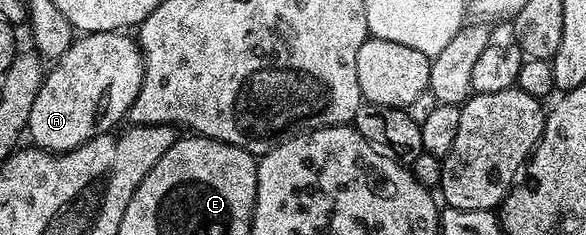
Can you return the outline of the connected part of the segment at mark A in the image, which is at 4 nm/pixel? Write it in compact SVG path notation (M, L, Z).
M110 30L96 34L84 33L76 37L60 58L54 59L55 66L46 71L37 100L33 100L33 112L29 112L26 133L40 150L50 150L53 154L63 154L66 150L77 148L102 134L112 133L120 125L122 118L131 113L133 100L141 90L143 79L143 52L138 41L130 38L130 33Z

